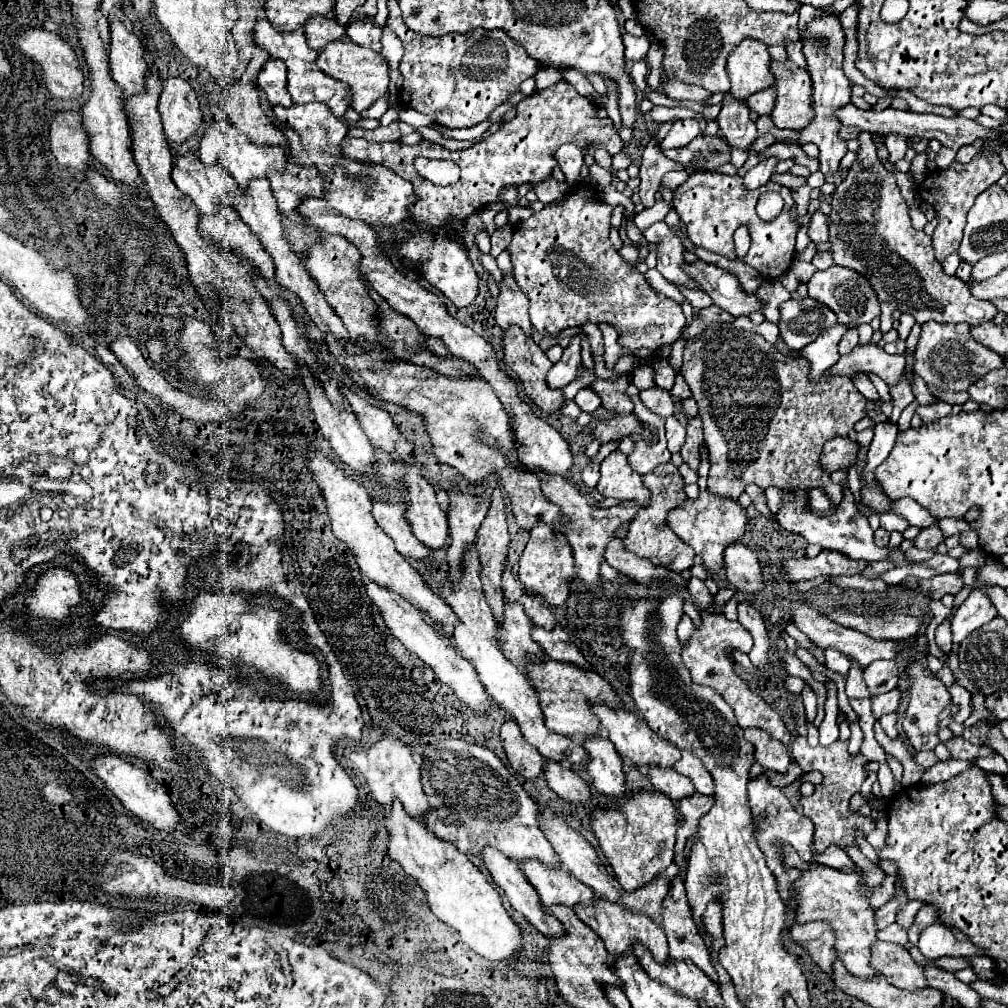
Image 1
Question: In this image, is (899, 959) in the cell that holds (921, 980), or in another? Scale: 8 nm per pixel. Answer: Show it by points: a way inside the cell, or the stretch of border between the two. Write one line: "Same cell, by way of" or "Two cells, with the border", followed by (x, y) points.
Same cell, by way of (909, 974)

